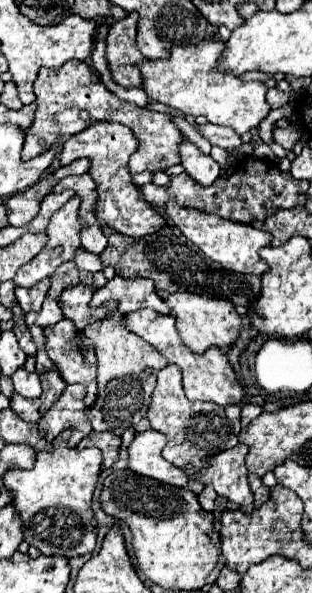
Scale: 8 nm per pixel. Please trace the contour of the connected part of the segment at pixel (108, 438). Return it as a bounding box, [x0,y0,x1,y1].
[78,432,120,468]

